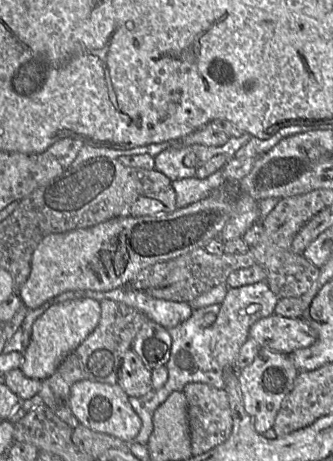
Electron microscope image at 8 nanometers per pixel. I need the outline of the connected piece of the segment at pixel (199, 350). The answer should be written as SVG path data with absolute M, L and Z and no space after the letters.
M265 281L230 288L220 304L216 320L211 325L203 327L206 309L212 305L193 309L187 320L169 328L172 345L169 360L165 364L168 370L166 383L155 392L151 391L142 397L130 397L130 403L142 421L134 442L147 445L153 431L154 412L172 392L182 391L185 385L195 382L224 389L225 371L230 367L237 369L237 357L241 346L249 338L250 327L257 320L272 315L278 300Z

